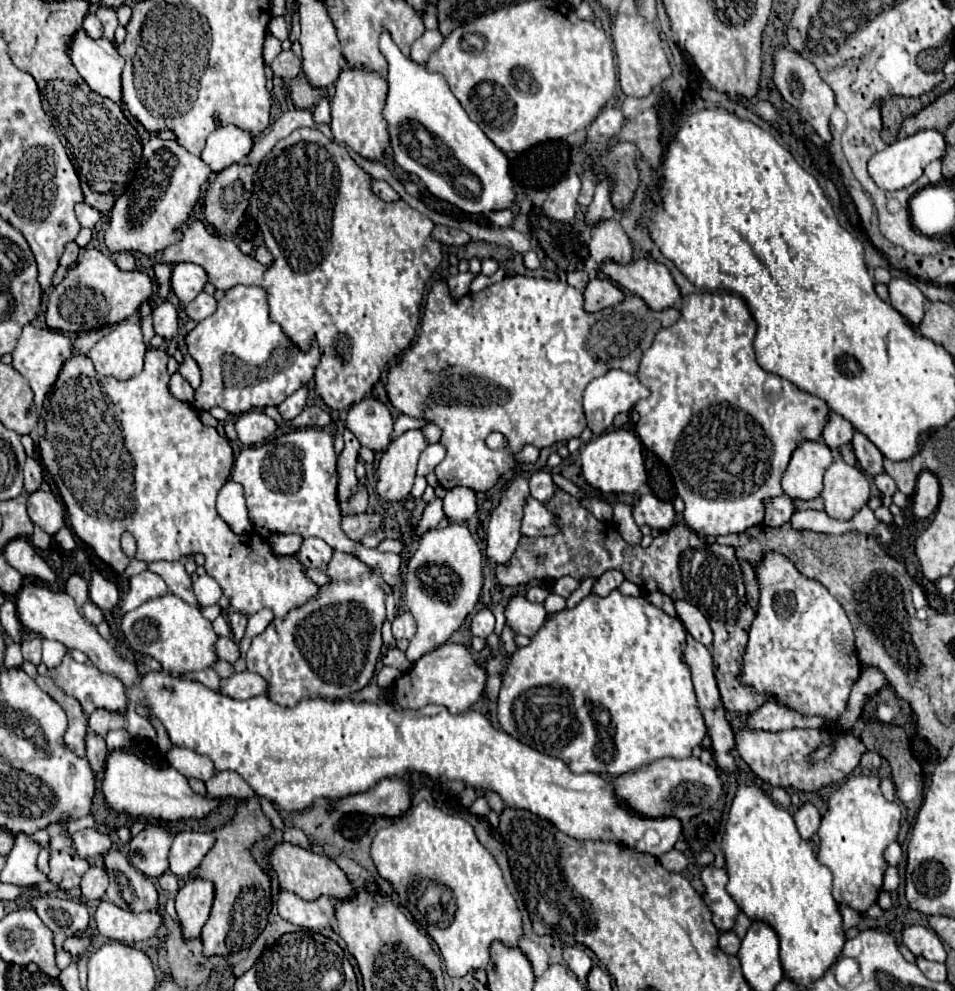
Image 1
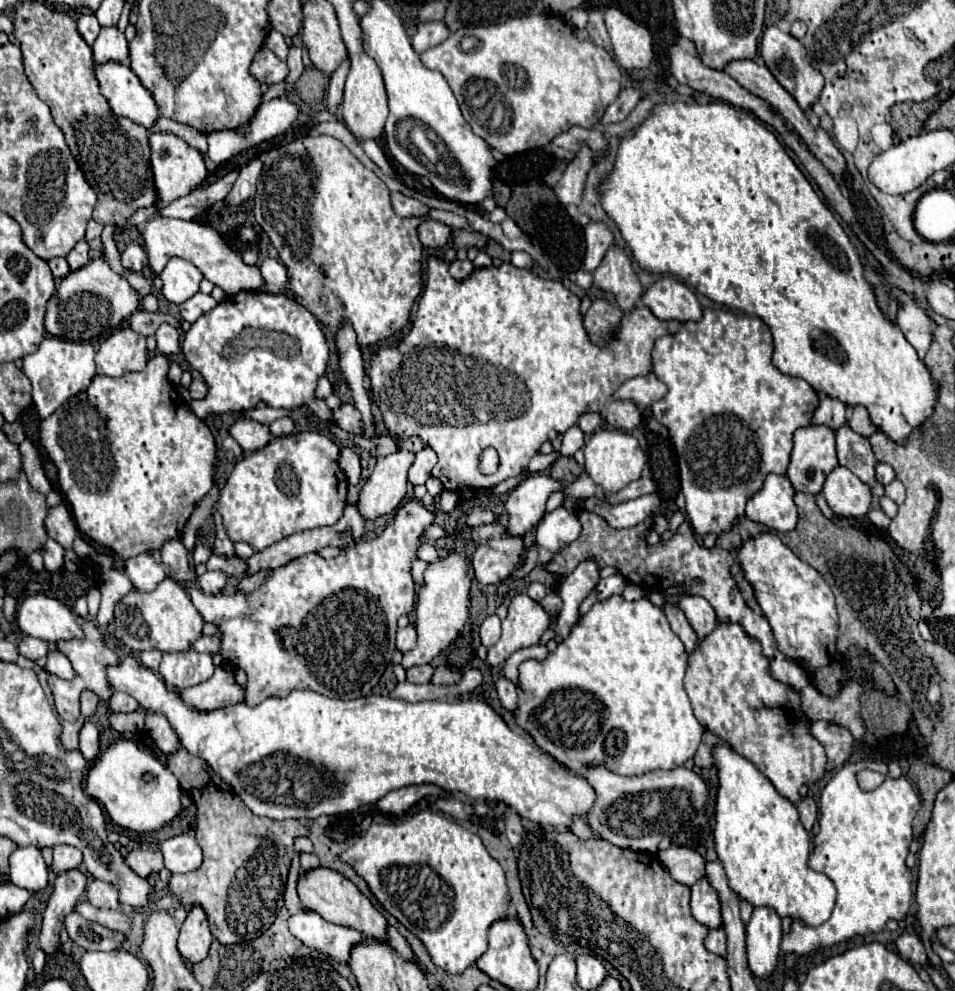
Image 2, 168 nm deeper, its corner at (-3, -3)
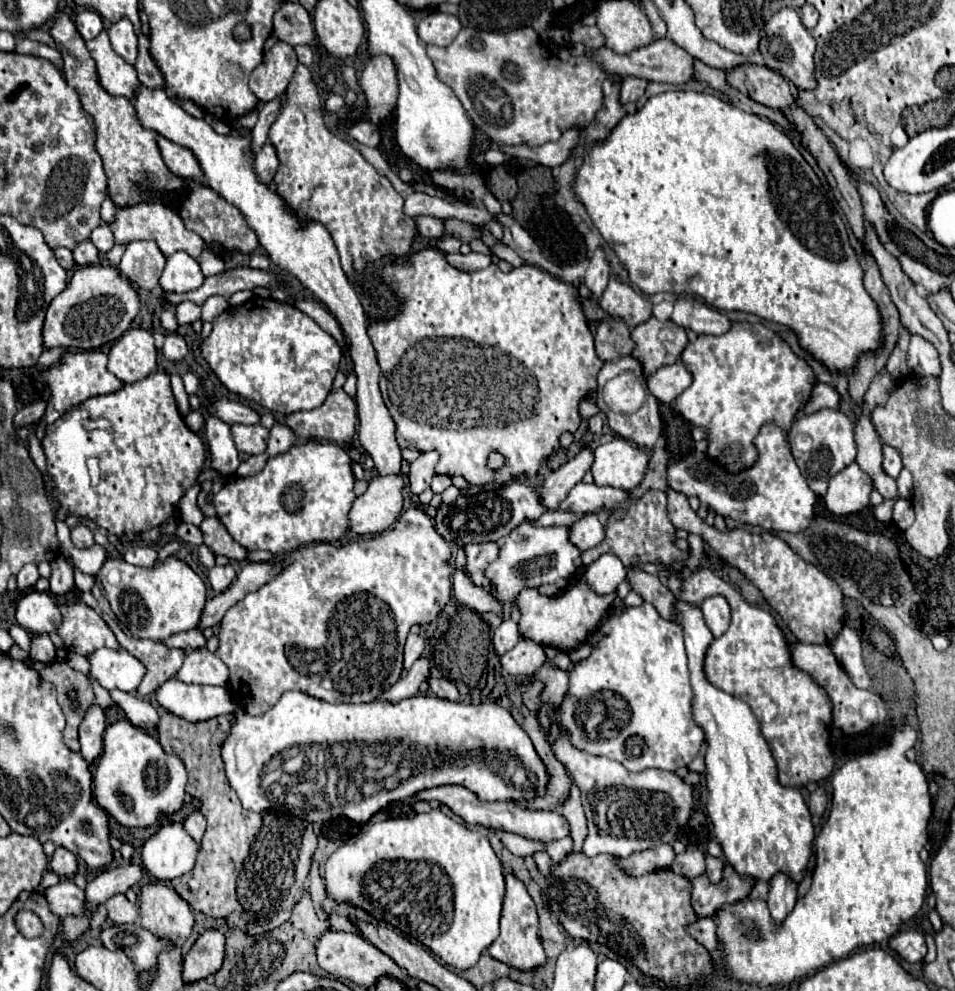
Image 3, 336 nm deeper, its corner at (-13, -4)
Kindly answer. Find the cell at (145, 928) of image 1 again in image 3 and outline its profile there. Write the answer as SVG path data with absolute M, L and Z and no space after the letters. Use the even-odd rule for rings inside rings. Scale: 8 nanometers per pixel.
M63 880L63 884L55 884L45 890L45 898L53 914L65 916L85 916L89 914L85 892L77 888L71 880Z

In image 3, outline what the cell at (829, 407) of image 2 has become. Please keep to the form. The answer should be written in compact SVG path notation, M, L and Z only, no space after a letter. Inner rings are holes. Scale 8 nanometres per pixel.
M817 382L813 392L811 392L811 402L803 408L803 414L813 414L813 412L819 412L823 408L839 410L839 402L841 402L841 396L833 384Z

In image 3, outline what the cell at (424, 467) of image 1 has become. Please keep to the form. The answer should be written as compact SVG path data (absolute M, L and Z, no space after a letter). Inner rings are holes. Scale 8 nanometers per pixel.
M423 452L415 462L411 462L409 470L409 488L413 494L421 494L431 486L431 478L435 476L439 454L437 452Z

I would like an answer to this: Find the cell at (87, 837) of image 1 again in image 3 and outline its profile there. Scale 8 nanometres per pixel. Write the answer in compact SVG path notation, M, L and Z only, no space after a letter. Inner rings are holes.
M57 848L53 858L51 858L51 868L53 872L57 872L59 876L65 878L73 878L77 872L77 856L65 848Z

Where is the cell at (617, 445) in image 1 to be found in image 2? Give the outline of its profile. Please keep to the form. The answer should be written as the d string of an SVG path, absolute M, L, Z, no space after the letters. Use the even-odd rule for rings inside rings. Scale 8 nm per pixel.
M607 429L595 431L583 445L583 453L585 453L587 473L591 475L595 485L605 489L607 493L617 493L631 481L639 479L645 465L645 453L639 447L639 441L633 435L621 431L607 431Z

